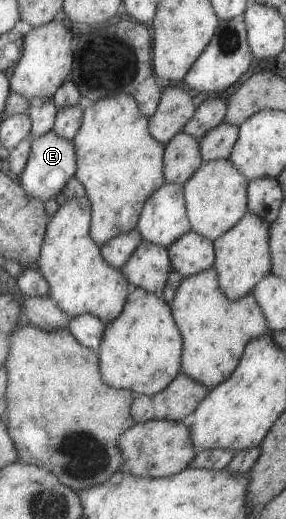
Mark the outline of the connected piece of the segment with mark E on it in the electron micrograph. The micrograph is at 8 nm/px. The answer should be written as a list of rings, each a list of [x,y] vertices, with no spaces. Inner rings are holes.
[[[54,129],[30,140],[29,159],[23,173],[18,178],[28,194],[45,203],[50,198],[56,198],[57,194],[62,192],[64,185],[75,175],[77,171],[75,146],[73,141],[56,134]]]

